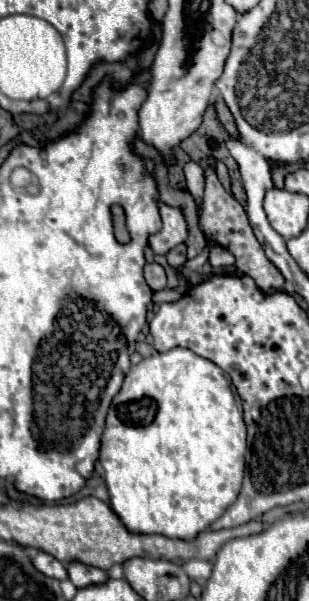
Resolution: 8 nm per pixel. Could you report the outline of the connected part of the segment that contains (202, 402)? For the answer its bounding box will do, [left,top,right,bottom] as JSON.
[95,347,247,540]

